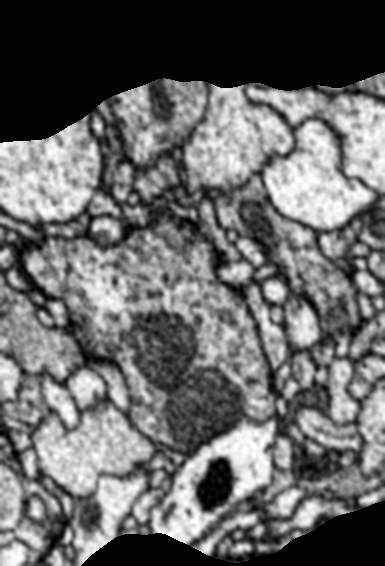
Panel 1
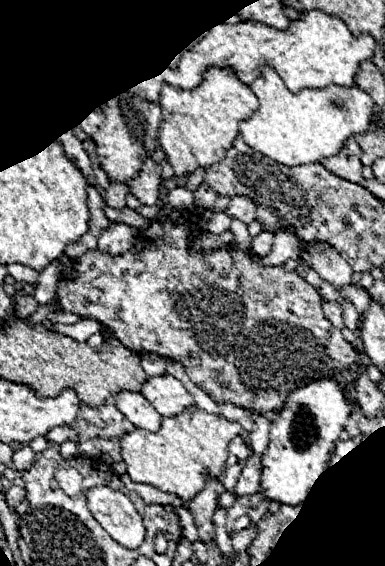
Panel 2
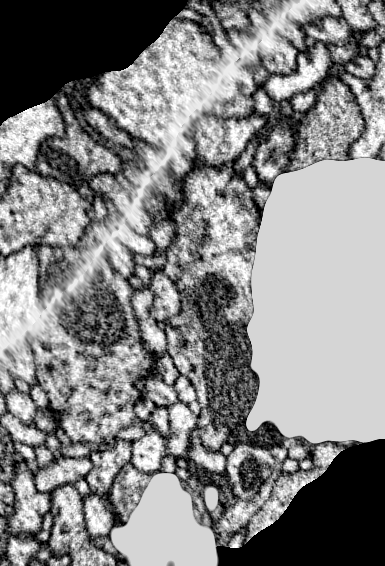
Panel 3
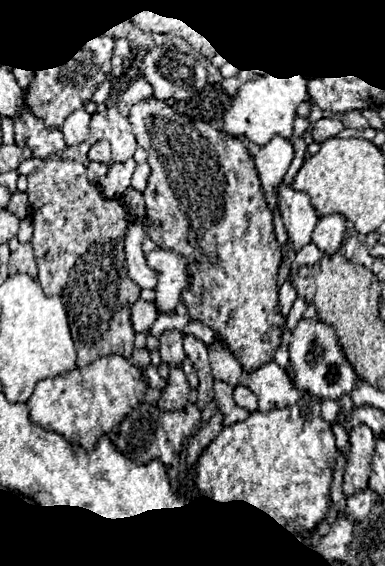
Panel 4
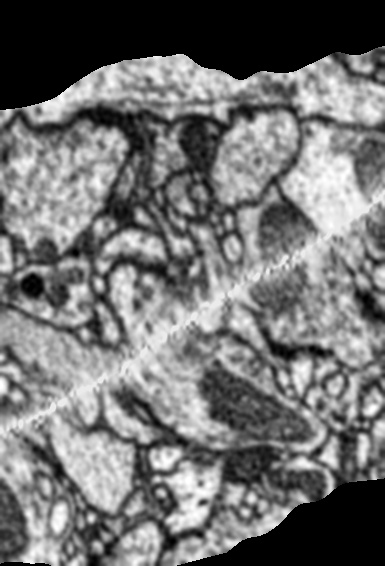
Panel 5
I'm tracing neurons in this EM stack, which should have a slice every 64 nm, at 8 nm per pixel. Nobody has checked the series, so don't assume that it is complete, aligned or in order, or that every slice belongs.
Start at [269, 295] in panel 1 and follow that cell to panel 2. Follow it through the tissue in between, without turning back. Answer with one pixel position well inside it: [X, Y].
[288, 246]

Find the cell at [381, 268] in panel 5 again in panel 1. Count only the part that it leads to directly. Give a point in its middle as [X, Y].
[382, 264]

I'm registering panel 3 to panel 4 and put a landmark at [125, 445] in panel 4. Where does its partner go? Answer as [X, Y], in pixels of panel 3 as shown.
[48, 163]

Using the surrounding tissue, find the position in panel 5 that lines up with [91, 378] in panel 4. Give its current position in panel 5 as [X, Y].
[256, 170]

